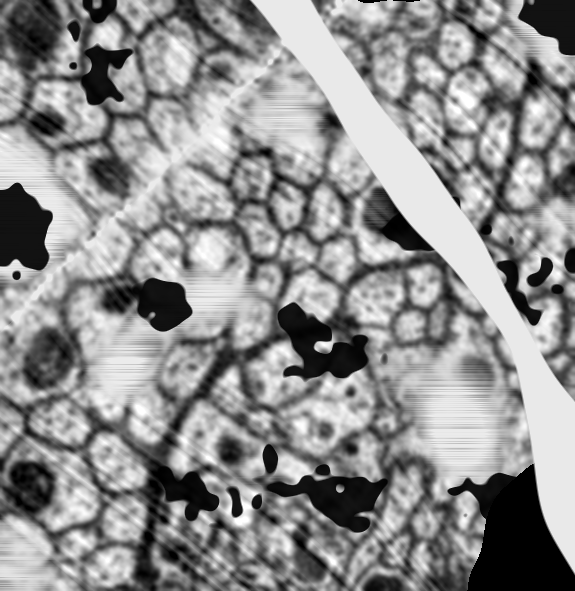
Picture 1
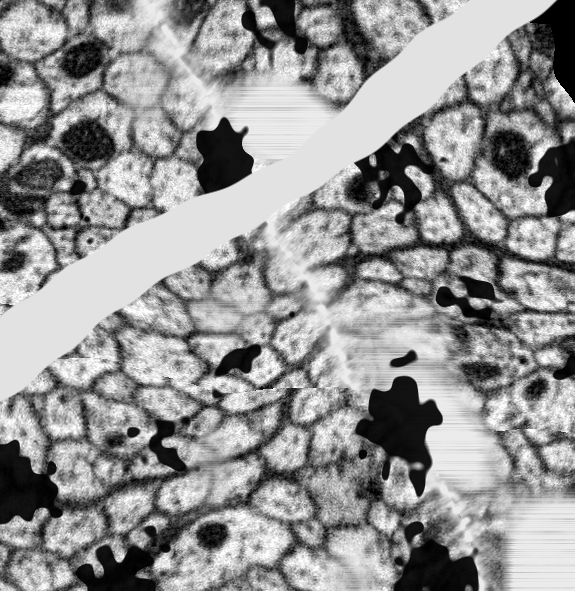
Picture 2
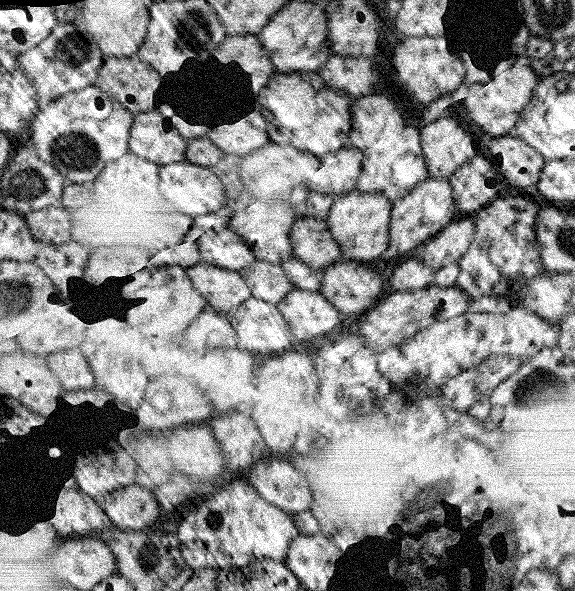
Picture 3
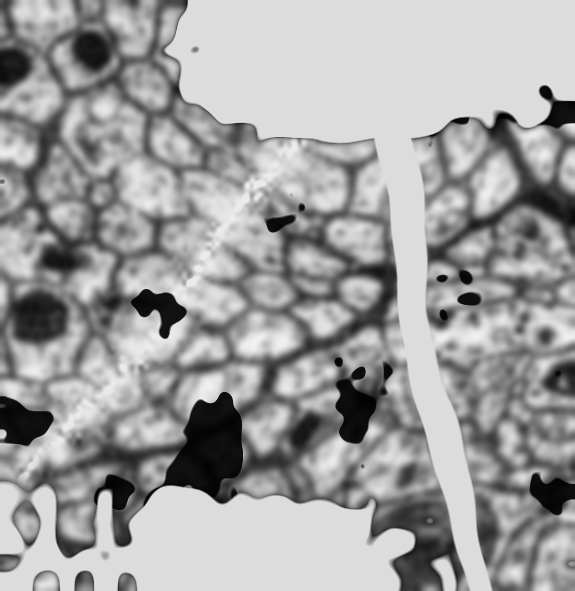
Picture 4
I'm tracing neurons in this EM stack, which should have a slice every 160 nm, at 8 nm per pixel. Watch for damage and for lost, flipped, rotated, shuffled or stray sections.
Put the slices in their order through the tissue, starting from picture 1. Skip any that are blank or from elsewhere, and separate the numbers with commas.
1, 2, 3, 4

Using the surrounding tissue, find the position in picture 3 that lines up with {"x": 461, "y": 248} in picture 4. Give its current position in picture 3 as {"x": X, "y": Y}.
{"x": 446, "y": 240}

